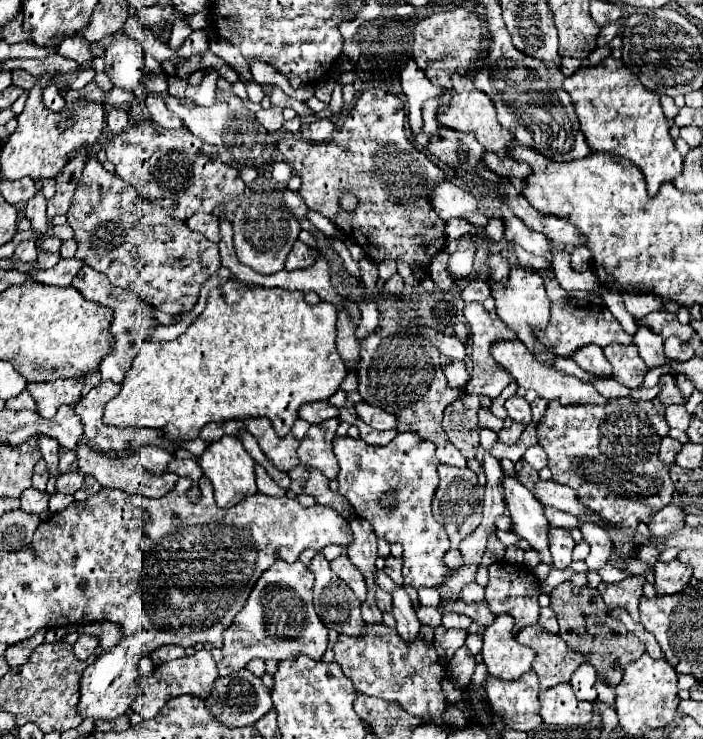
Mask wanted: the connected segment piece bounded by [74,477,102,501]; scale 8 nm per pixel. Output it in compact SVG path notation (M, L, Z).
M86 477L86 479L84 479L84 485L74 493L74 499L76 499L76 501L84 501L86 497L92 497L92 495L98 493L100 489L102 489L102 487L98 485L98 481L96 481L94 477Z

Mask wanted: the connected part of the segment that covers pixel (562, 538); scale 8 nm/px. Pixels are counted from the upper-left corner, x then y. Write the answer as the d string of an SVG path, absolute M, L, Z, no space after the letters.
M550 525L548 547L550 547L550 553L552 553L552 557L554 557L554 567L556 567L556 569L566 569L566 567L570 567L570 563L572 563L574 539L570 537L568 529Z

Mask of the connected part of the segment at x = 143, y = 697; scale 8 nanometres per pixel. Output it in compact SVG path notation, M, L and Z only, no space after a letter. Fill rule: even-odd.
M202 649L202 651L196 651L192 657L174 659L174 661L168 661L168 663L156 667L156 671L148 679L140 677L138 693L136 693L136 699L132 705L144 719L152 719L174 697L180 697L180 695L194 695L194 697L202 697L202 699L210 697L216 679L218 679L216 661L212 659L210 651Z

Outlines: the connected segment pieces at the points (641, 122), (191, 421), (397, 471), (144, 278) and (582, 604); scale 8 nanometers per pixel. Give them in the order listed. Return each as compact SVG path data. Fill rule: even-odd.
M606 59L606 67L582 67L564 79L564 91L572 97L580 129L594 151L606 151L630 159L644 175L648 193L656 195L662 183L682 173L682 155L670 137L670 123L662 113L658 95L646 89L630 69Z
M228 279L226 285L216 287L210 291L208 295L208 303L204 313L186 329L184 335L180 335L174 341L164 341L164 343L156 343L156 341L148 341L142 345L140 353L134 359L134 369L130 369L126 373L126 379L122 383L122 391L106 405L104 411L104 421L106 425L112 427L136 427L136 429L164 429L164 439L172 445L180 445L192 439L198 439L200 429L212 421L222 423L222 421L230 421L230 419L254 419L254 417L266 417L274 431L282 437L286 437L294 425L294 421L298 419L298 407L302 403L308 401L326 401L328 397L332 397L340 383L346 377L346 367L344 361L340 359L338 351L336 351L336 313L334 313L334 305L332 303L318 303L318 305L308 305L304 301L304 293L302 291L286 291L286 289L266 289L266 287L252 287L246 285L238 279Z
M398 433L396 439L392 443L388 443L386 447L372 447L368 443L364 443L362 439L352 439L352 437L336 437L332 443L334 455L338 459L338 491L350 501L352 509L356 511L358 517L368 519L374 533L378 537L386 537L388 541L396 541L404 547L404 585L412 585L414 589L420 587L436 587L438 583L444 581L444 577L450 573L450 569L444 563L444 555L450 551L450 541L448 535L444 531L444 527L440 523L436 523L434 515L432 515L432 497L434 491L438 487L438 471L436 467L440 465L440 461L436 459L436 447L430 441L424 441L422 437L418 437L416 433ZM394 491L396 499L394 499L394 509L382 505L382 495Z
M90 159L84 167L84 175L68 211L68 225L74 229L74 241L78 243L76 259L104 273L120 289L134 291L142 301L170 315L188 313L198 301L202 283L222 265L216 243L208 241L202 233L190 231L184 221L174 221L164 209L156 211L156 207L142 199L132 185L126 185L118 175L108 173L96 159Z
M560 583L550 593L550 607L554 609L560 623L560 637L566 641L568 649L574 649L586 657L586 663L594 665L596 673L606 685L618 685L622 681L622 671L626 663L638 659L646 649L644 643L630 633L620 621L608 617L606 603L602 601L598 589L576 587L572 583Z

